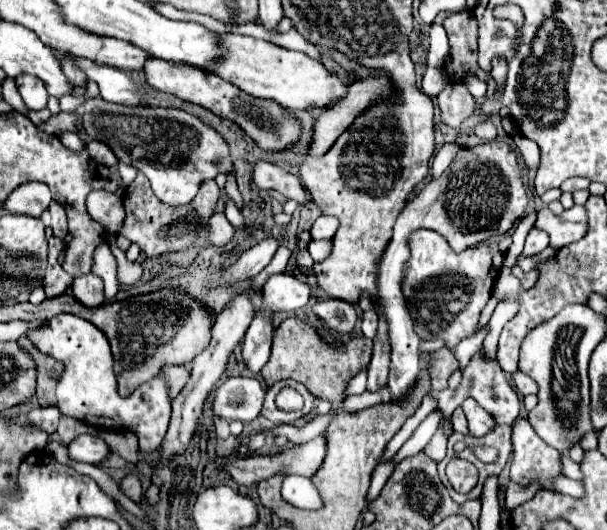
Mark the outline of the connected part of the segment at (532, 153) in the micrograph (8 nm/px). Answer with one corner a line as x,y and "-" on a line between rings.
515,134
513,142
515,142
515,148
519,150
519,154
523,158
523,164
529,170
539,168
539,164
541,164
541,150
539,150
539,146
533,140
527,140
523,134

